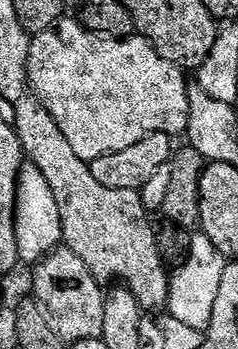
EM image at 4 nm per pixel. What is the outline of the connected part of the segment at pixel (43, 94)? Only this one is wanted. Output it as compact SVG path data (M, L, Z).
M64 18L55 28L32 37L32 49L28 59L28 81L32 83L32 90L44 105L44 109L54 118L54 122L58 122L58 128L62 130L62 134L66 134L66 140L73 147L74 154L78 154L78 158L85 160L89 166L106 154L114 154L118 150L126 150L126 146L134 146L134 142L142 142L142 138L146 138L149 134L164 132L168 136L176 138L179 137L179 132L180 135L187 133L188 119L192 113L192 98L190 87L188 88L184 77L186 77L184 69L166 62L166 58L162 58L162 54L158 54L156 47L139 34L129 36L127 40L110 40L107 36L96 36L92 32L86 31L81 26L79 19Z

